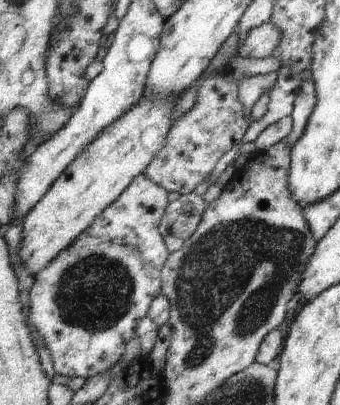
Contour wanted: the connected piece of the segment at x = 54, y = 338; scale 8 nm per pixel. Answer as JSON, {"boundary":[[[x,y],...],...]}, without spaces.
{"boundary":[[[143,173],[115,204],[96,218],[91,228],[35,276],[28,324],[41,335],[58,375],[88,380],[107,374],[120,364],[126,344],[136,335],[139,323],[149,316],[153,301],[163,296],[162,272],[172,253],[159,229],[169,204],[168,190]]]}

